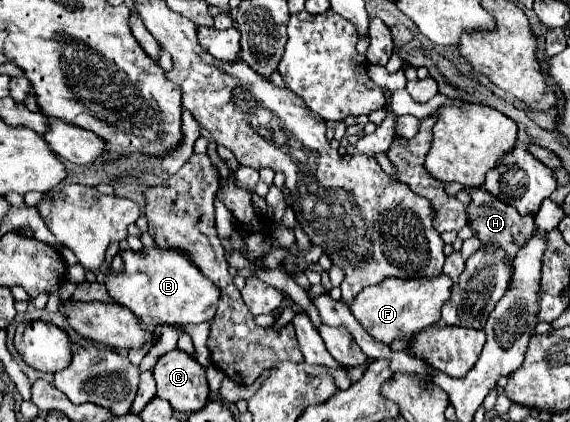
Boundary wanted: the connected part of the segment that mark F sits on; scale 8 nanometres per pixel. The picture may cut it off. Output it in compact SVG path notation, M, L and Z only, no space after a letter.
M444 274L424 280L388 278L376 286L366 286L362 292L358 292L348 308L372 338L384 344L392 344L398 338L412 336L414 332L436 324L440 320L440 310L450 296L450 288L452 280L448 280L448 276Z

